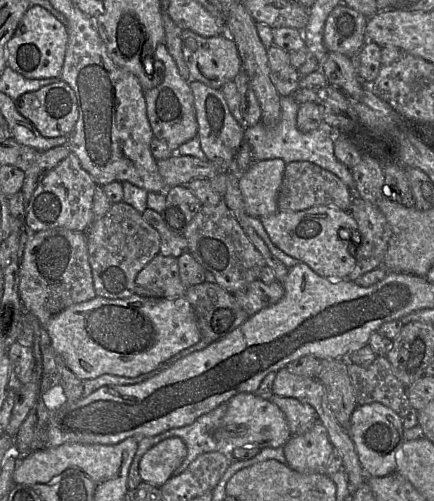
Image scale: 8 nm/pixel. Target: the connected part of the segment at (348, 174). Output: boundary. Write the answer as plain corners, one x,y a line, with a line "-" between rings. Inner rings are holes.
280,96
280,105
281,116
276,126
268,128
259,122
254,126
245,127
245,141
252,149
252,161
281,159
286,164
290,162
311,162
339,177
351,190
353,196
358,196
351,169
339,162
334,155
335,135
341,132
323,122
317,129
302,133
296,126
300,104
291,96

